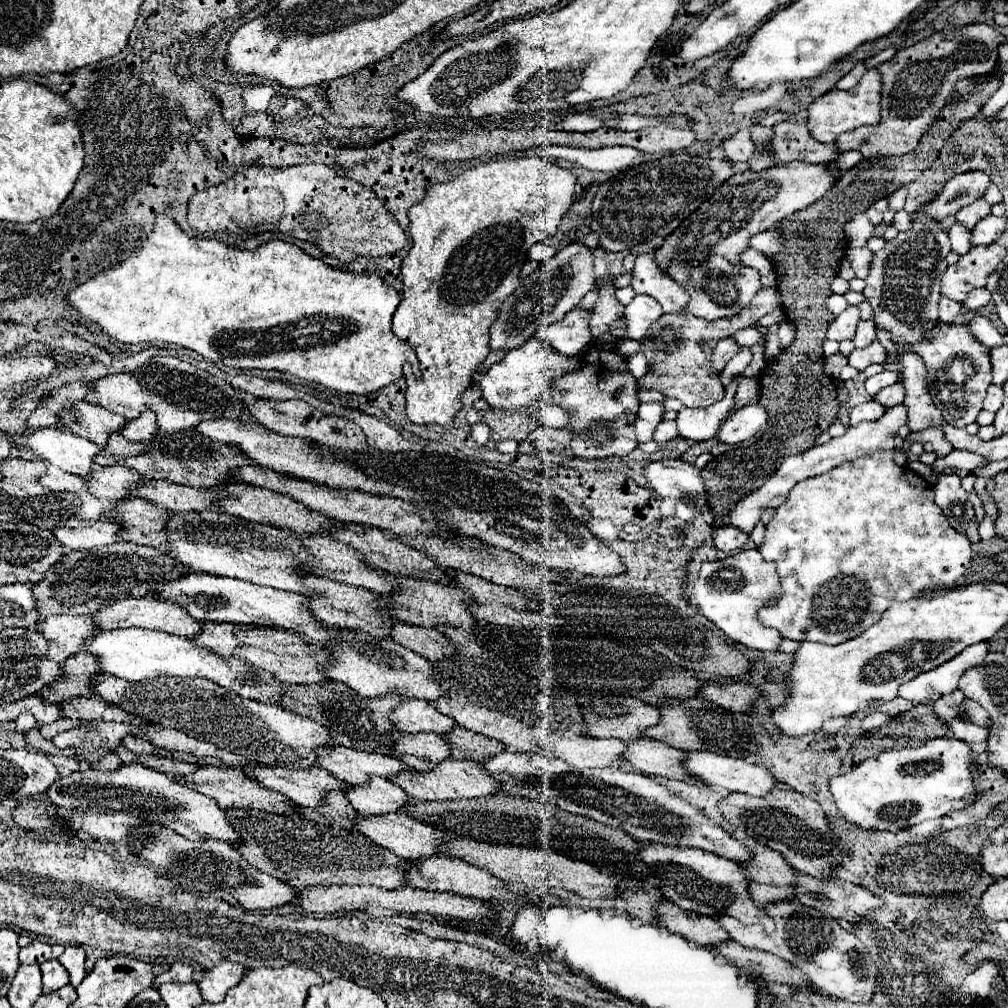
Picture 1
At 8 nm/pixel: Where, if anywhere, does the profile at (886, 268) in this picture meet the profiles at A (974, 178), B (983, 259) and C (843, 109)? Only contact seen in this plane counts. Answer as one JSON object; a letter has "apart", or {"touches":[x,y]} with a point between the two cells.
{"A":{"touches":[930,216]},"B":{"touches":[940,279]},"C":"apart"}

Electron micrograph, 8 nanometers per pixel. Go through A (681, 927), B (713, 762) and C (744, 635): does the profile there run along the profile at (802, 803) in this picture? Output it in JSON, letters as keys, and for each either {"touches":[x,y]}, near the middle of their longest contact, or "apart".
{"A":"apart","B":{"touches":[752,794]},"C":"apart"}

